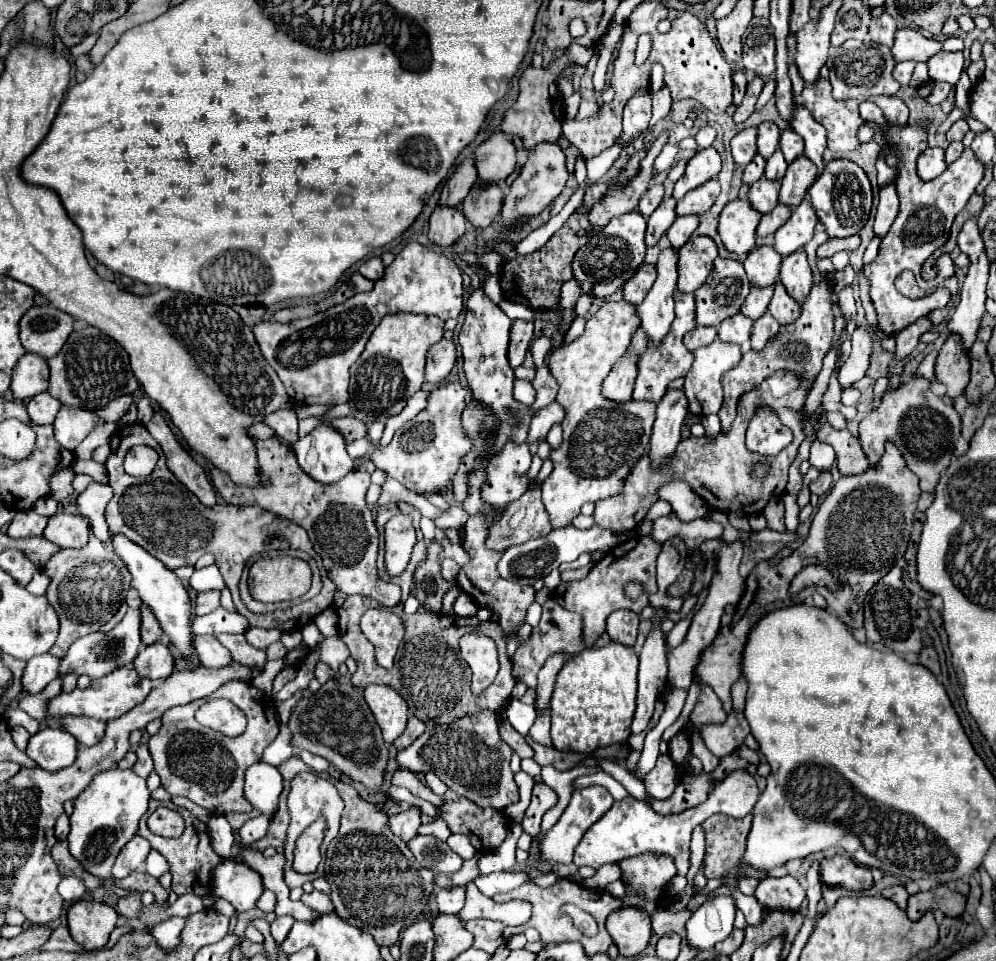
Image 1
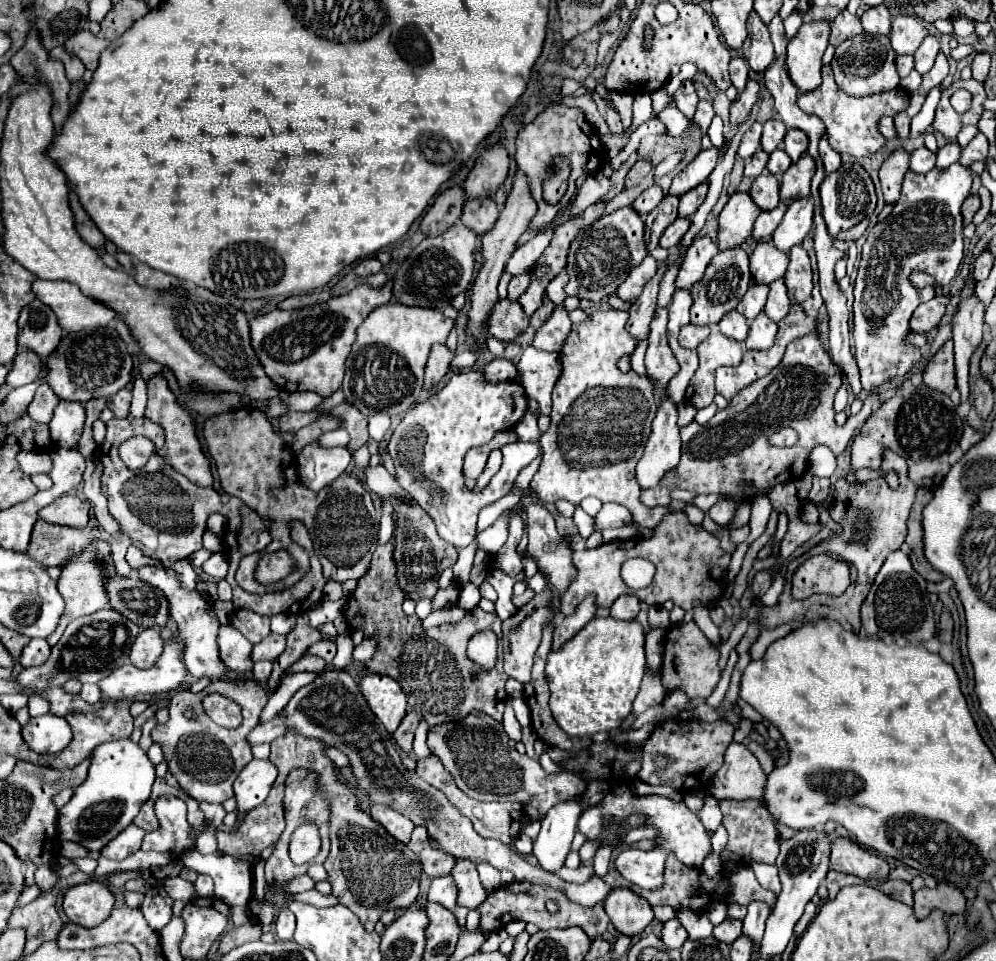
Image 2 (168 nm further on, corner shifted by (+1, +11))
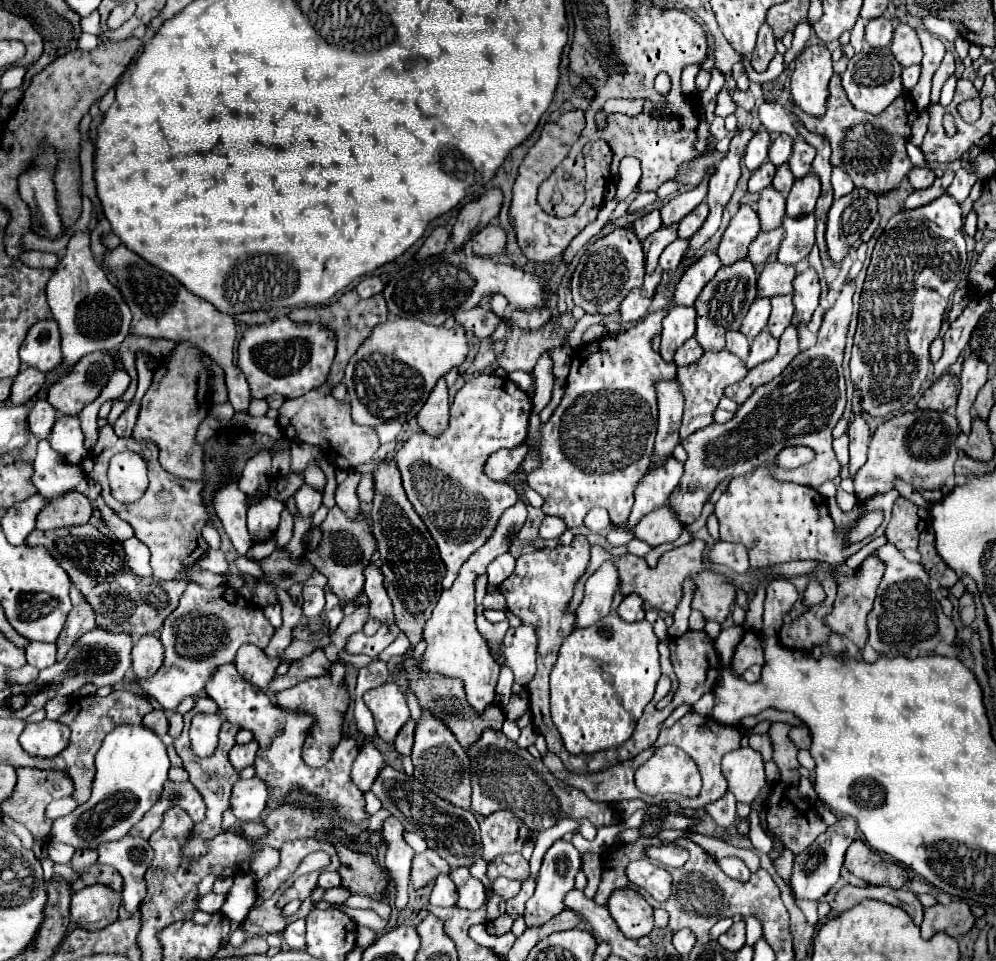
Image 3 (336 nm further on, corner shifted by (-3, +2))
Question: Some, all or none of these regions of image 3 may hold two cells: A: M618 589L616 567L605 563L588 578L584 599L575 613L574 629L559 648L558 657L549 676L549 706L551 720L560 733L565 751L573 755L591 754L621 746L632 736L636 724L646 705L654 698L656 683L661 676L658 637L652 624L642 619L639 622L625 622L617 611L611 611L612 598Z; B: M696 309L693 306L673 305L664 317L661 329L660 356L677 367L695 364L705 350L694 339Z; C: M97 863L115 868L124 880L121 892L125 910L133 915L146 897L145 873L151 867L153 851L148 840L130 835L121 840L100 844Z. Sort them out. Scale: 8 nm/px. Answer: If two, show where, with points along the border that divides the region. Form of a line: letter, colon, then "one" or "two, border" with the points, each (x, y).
A: two, border (610, 610), (605, 617), (587, 627), (574, 629)
B: two, border (693, 337), (691, 336), (674, 353), (674, 362)
C: one

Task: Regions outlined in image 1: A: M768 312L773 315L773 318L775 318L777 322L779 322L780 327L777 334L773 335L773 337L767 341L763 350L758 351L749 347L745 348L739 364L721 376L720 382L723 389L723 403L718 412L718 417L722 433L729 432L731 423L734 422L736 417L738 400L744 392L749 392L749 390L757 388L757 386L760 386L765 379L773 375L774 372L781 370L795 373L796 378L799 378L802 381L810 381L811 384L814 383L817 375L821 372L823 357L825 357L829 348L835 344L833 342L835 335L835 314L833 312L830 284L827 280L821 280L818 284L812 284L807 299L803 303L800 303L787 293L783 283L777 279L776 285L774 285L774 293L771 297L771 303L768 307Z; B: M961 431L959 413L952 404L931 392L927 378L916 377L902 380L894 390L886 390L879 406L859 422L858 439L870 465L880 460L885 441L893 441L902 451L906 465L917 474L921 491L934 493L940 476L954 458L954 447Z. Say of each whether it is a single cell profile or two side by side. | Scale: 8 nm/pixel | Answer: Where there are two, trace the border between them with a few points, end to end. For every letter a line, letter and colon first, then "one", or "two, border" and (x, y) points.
A: two, border (801, 303), (800, 314), (790, 323), (780, 325)
B: one

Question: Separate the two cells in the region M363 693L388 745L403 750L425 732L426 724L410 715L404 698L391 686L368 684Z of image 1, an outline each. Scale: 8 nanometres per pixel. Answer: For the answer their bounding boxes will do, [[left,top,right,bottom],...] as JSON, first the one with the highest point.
[[363,684,411,745],[394,716,426,751]]

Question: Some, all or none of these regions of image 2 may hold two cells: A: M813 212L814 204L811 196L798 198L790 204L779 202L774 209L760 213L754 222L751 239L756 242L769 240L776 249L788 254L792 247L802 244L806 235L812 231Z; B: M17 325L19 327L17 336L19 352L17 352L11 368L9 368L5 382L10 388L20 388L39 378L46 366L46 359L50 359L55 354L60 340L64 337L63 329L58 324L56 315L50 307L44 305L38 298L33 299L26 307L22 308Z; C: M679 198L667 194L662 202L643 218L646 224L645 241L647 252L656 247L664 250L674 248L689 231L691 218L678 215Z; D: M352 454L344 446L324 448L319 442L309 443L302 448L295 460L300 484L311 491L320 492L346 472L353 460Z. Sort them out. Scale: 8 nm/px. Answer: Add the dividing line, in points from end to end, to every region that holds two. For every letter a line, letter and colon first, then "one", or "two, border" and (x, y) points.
A: two, border (787, 204), (779, 225), (771, 234), (770, 240)
B: two, border (19, 350), (33, 350), (45, 361)
C: two, border (679, 216), (661, 233), (658, 239), (659, 246)
D: one

